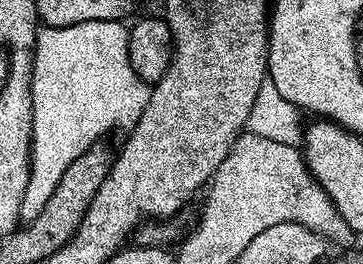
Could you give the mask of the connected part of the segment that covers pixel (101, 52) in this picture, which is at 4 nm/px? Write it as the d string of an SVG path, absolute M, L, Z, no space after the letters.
M120 20L80 22L63 28L43 27L34 44L32 66L32 134L30 177L20 202L20 217L29 222L44 210L64 170L119 124L130 130L148 106L151 85L134 73L128 58L129 27Z

